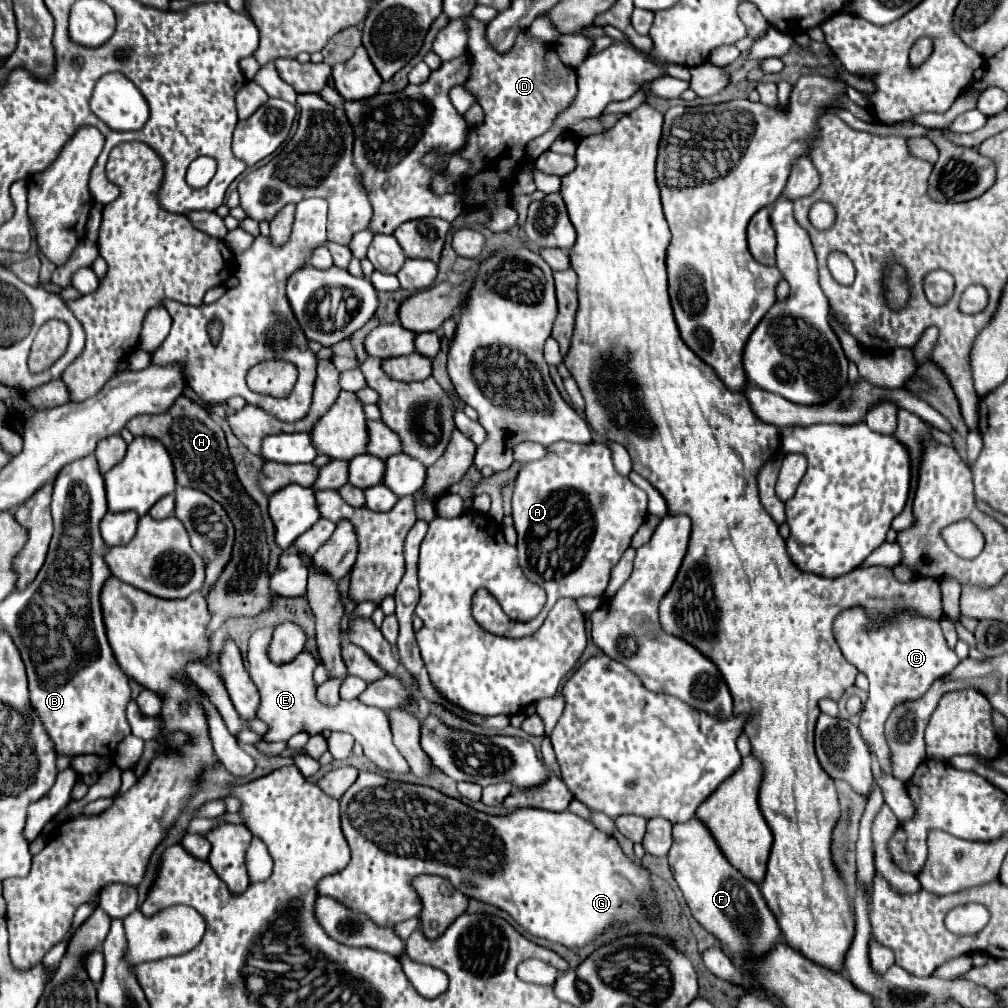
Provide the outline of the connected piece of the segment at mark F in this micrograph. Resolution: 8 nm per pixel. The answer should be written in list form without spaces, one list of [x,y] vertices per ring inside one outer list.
[[[694,816],[684,824],[674,824],[674,844],[668,852],[668,860],[692,916],[732,952],[734,960],[740,962],[744,956],[764,956],[764,952],[780,942],[782,932],[768,910],[758,884],[728,864],[714,836],[700,818]]]

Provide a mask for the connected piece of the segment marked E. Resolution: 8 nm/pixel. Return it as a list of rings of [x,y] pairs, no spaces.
[[[260,628],[252,634],[248,642],[248,674],[252,682],[260,690],[260,708],[258,718],[268,724],[268,732],[264,734],[264,742],[280,742],[290,740],[298,732],[308,732],[310,736],[322,732],[348,732],[356,742],[362,744],[364,754],[382,770],[390,772],[408,772],[408,764],[404,756],[400,756],[398,748],[392,744],[392,732],[388,724],[388,716],[384,710],[366,706],[360,700],[340,700],[336,706],[322,704],[316,698],[314,684],[314,668],[316,660],[310,650],[302,650],[288,664],[274,664],[268,656],[268,646],[272,640],[274,628]]]

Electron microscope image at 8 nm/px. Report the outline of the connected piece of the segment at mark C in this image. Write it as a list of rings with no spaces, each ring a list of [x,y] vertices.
[[[848,608],[836,616],[834,636],[844,658],[870,680],[870,698],[862,710],[860,732],[870,748],[878,754],[882,770],[890,774],[890,750],[884,738],[886,718],[898,704],[924,696],[936,678],[950,674],[958,666],[960,658],[948,648],[938,620],[920,618],[916,612],[904,610],[876,630],[870,630],[868,626],[870,618],[864,608]]]

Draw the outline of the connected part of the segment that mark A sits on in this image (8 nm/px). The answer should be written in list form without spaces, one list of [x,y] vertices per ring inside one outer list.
[[[556,442],[550,448],[550,454],[542,460],[528,462],[516,476],[514,496],[512,496],[512,516],[514,528],[518,532],[518,562],[524,576],[536,584],[540,584],[546,594],[548,602],[546,608],[530,622],[516,622],[510,620],[496,598],[488,590],[478,590],[472,598],[472,616],[474,620],[486,630],[496,636],[506,638],[524,638],[534,634],[546,620],[550,608],[556,604],[558,598],[582,598],[582,596],[600,596],[608,582],[610,572],[618,564],[624,550],[630,546],[634,532],[646,520],[646,492],[636,488],[626,476],[620,476],[612,464],[612,450],[606,442],[592,442],[592,444],[570,444],[570,442]]]

